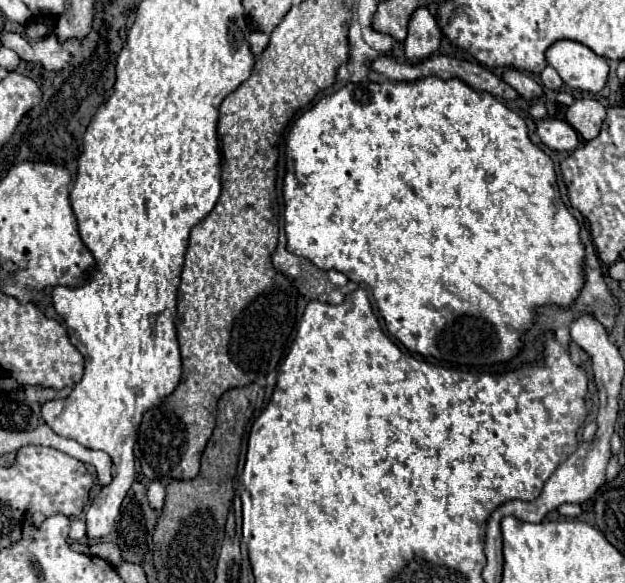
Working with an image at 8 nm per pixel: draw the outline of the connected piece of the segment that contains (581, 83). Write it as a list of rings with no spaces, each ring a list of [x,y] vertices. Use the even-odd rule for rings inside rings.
[[[557,40],[547,48],[545,60],[559,72],[569,88],[597,94],[607,82],[607,60],[581,42]]]

